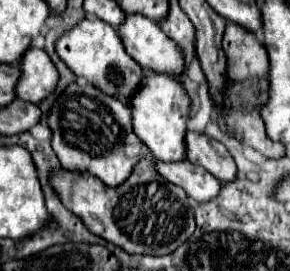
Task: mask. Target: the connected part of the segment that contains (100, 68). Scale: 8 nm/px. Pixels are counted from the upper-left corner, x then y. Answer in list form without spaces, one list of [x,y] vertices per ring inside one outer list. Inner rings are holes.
[[[84,17],[72,29],[64,31],[64,35],[56,41],[56,53],[70,67],[70,71],[76,73],[76,77],[84,77],[88,83],[120,101],[130,99],[142,79],[142,69],[128,53],[124,53],[116,29],[100,19]]]

